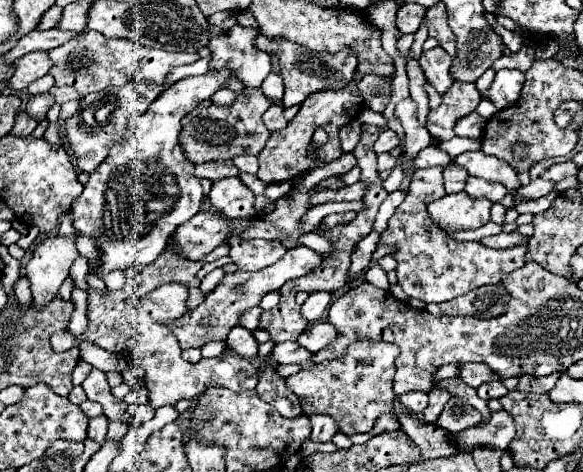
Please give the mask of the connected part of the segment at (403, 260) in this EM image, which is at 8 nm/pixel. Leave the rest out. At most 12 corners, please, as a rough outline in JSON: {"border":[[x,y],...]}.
{"border":[[441,168],[415,172],[377,246],[395,246],[399,286],[427,304],[497,284],[525,264],[459,242],[427,216]]}

